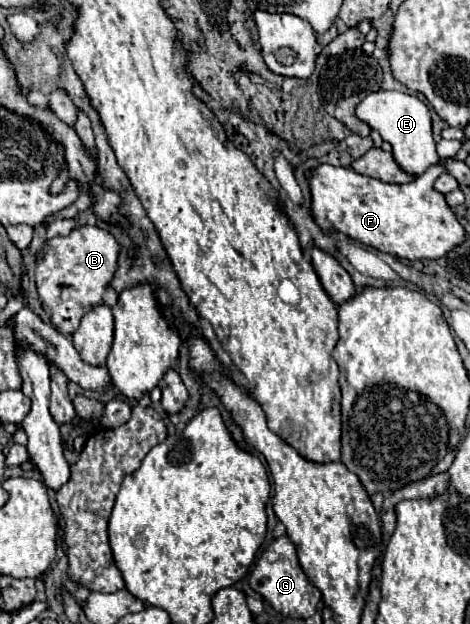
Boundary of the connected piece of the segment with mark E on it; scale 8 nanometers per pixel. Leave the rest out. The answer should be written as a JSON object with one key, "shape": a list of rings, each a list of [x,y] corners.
{"shape":[[[375,91],[375,93],[369,93],[357,105],[355,115],[363,123],[367,123],[371,129],[379,131],[383,141],[391,143],[395,161],[407,173],[423,175],[431,165],[439,161],[435,151],[433,131],[431,131],[431,113],[421,99],[407,93],[399,93],[399,91]]]}

